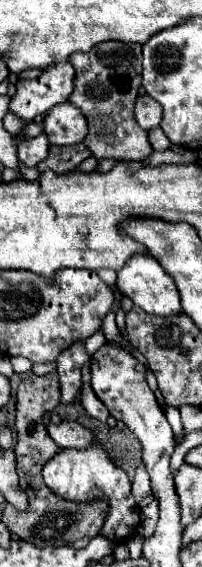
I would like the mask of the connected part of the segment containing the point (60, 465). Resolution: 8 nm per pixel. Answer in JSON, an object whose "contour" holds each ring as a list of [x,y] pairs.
{"contour":[[[92,444],[90,448],[84,450],[60,450],[52,460],[48,460],[48,464],[44,464],[42,478],[46,486],[64,500],[72,502],[108,500],[108,504],[114,506],[114,512],[108,512],[104,528],[100,530],[100,536],[104,536],[106,540],[118,544],[126,542],[126,538],[132,538],[136,534],[136,528],[140,526],[140,508],[136,506],[134,496],[130,494],[130,480],[122,468],[110,462],[102,446]]]}

